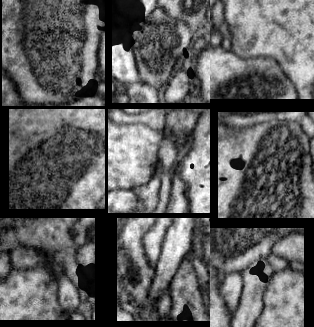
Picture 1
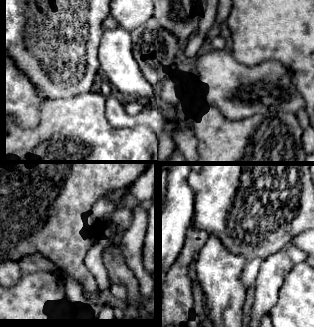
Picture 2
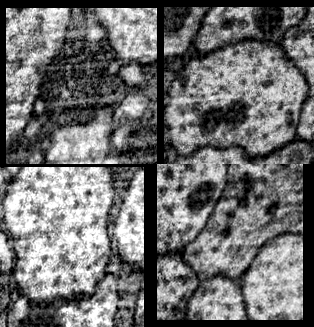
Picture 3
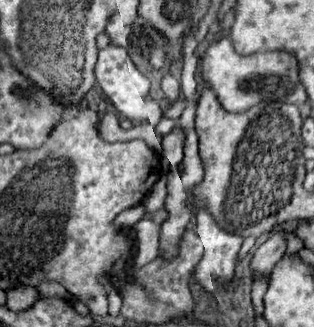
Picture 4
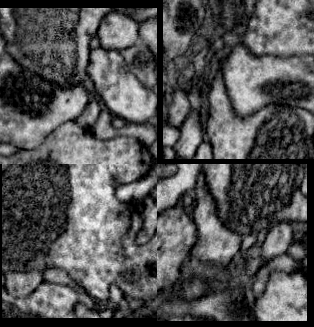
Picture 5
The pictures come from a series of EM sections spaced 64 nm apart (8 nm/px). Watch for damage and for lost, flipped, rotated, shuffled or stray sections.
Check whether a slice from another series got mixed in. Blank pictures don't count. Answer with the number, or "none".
3

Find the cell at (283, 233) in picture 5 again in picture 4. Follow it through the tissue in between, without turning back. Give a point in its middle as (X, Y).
(266, 258)

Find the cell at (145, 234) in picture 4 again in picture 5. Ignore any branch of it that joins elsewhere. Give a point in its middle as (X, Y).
(152, 214)

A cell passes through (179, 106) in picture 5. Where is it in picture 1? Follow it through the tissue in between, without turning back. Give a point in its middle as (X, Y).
(177, 90)

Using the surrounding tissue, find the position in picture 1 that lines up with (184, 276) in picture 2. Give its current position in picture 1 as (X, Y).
(191, 267)

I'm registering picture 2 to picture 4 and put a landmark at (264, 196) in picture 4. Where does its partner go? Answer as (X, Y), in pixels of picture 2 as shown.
(272, 209)

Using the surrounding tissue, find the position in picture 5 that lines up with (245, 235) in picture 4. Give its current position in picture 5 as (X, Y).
(242, 239)

